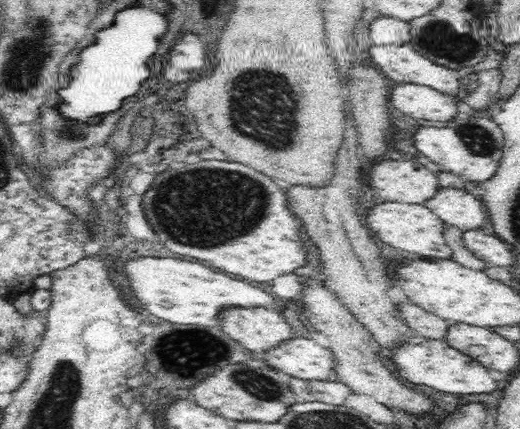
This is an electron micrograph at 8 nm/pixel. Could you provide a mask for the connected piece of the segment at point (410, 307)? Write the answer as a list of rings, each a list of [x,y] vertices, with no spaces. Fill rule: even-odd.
[[[408,300],[400,305],[400,309],[404,315],[404,322],[415,330],[416,335],[428,339],[445,340],[451,321],[441,319]]]

